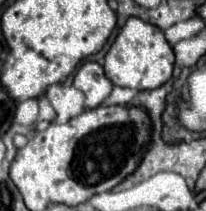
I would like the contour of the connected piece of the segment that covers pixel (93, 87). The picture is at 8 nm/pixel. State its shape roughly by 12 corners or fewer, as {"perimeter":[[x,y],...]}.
{"perimeter":[[88,61],[74,75],[74,87],[96,109],[112,91],[104,69]]}

